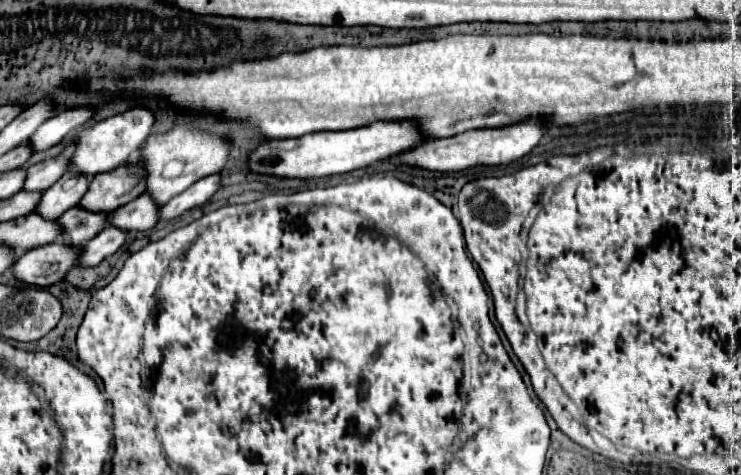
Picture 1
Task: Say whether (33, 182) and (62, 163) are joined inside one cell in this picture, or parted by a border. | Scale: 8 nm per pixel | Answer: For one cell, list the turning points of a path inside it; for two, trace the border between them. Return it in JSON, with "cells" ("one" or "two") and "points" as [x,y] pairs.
{"cells":"one","points":[[47,174]]}

